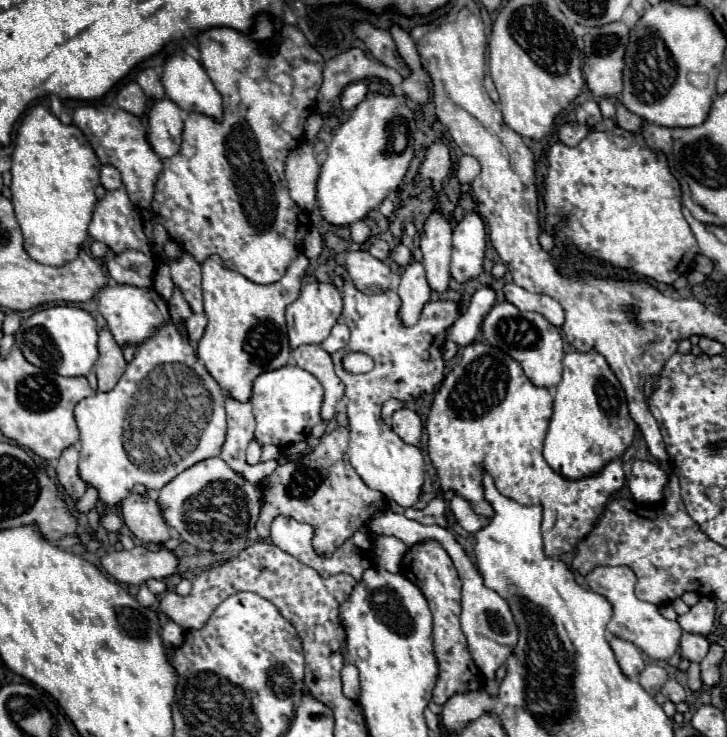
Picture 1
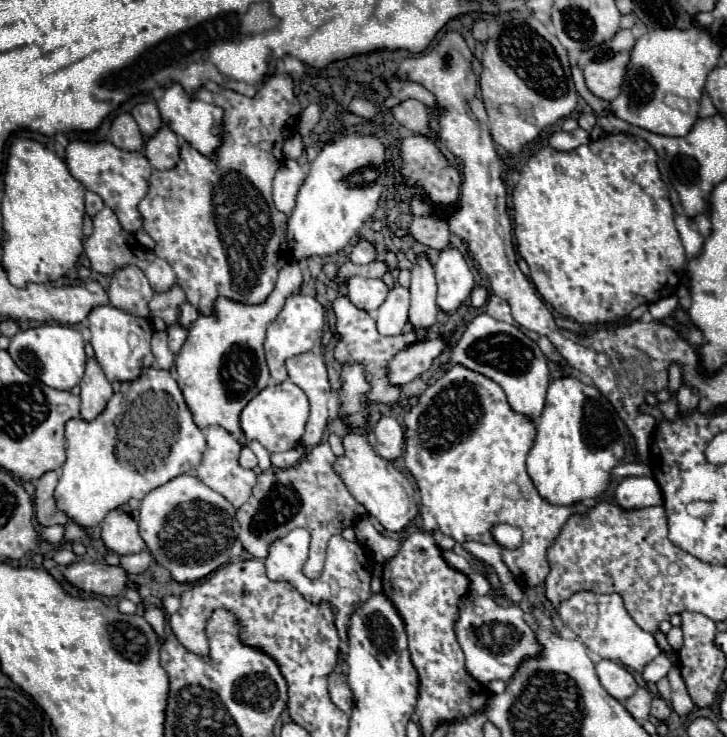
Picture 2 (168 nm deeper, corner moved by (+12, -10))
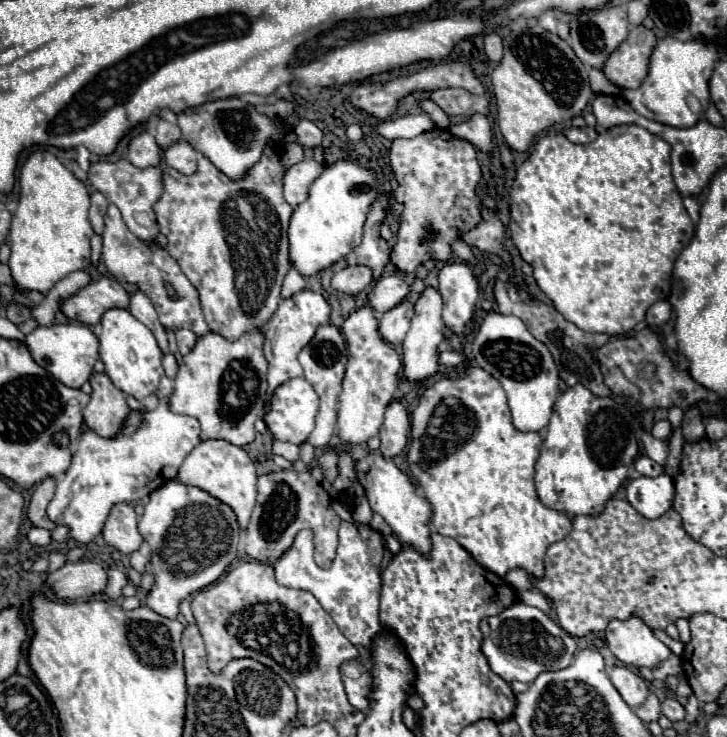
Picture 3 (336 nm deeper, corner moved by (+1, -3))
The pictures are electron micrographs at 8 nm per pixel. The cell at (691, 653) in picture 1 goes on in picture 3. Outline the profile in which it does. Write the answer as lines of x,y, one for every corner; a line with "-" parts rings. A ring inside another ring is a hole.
669,655
667,661
663,661
659,667
655,669
639,669
639,675
647,681
655,681
655,679
665,679
669,675
679,675
681,673
681,659
677,655

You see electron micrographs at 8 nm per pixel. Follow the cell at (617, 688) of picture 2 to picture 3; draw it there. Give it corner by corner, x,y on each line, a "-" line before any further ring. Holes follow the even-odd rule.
617,665
609,671
609,679
613,683
613,687
619,691
619,695
623,697
623,701
629,707
639,707
645,703
645,699
649,697
649,687
643,681
643,677
639,677
635,671

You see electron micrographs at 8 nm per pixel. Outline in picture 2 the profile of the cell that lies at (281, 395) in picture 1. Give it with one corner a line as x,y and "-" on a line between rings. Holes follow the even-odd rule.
284,380
274,386
266,386
256,394
240,414
240,428
246,440
258,440
268,452
284,452
300,444
304,426
308,420
308,398
306,394
290,380

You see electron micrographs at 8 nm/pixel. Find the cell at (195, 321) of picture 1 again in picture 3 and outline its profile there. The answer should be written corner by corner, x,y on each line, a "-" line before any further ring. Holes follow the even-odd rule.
179,329
177,331
177,345
179,345
181,355
187,355
195,347
195,341
197,341
197,335
191,333
189,329

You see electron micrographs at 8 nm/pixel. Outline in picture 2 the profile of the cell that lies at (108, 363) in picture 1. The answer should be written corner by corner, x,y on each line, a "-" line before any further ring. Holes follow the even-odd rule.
96,356
88,358
84,378
80,380
80,388
82,388
82,392
80,392
80,398
82,398
80,414
84,420
92,420
104,410
106,402
114,394
114,390
108,382
104,370
100,368

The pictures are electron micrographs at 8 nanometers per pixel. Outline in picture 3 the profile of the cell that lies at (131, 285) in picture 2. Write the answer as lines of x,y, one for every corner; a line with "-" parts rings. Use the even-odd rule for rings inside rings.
135,291
135,293
131,295
131,307
129,307
129,311
131,311
131,315
133,315
135,319
139,319
143,325
147,325
147,327
151,329
151,333
153,333
155,339
157,339
159,349
167,355
167,353
169,353
169,347
167,347
167,333
165,333
163,325
159,323
157,313
155,313
155,307
151,305
149,297
147,297
145,293

